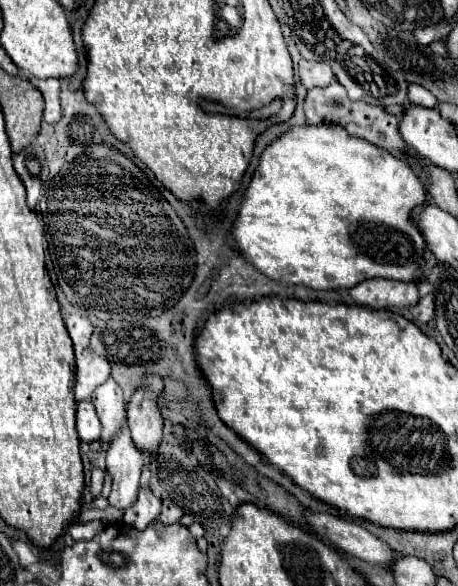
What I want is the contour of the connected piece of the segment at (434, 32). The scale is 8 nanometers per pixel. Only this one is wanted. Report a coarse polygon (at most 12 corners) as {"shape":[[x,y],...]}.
{"shape":[[437,27],[411,31],[419,43],[437,41],[441,31]]}

